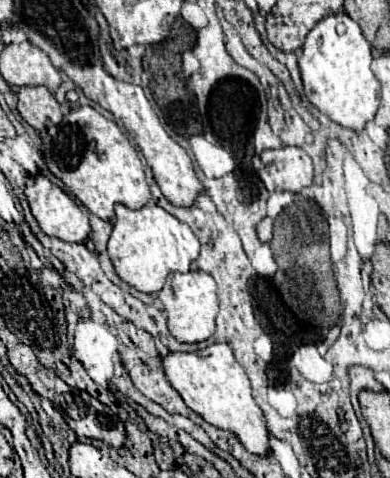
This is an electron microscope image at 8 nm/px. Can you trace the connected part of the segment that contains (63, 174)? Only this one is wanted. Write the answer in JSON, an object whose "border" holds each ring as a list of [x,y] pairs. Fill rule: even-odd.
{"border":[[[92,106],[72,108],[58,126],[44,132],[42,144],[50,172],[60,178],[94,216],[112,222],[114,204],[120,202],[134,210],[148,204],[150,188],[134,146],[114,120],[104,118]]]}

